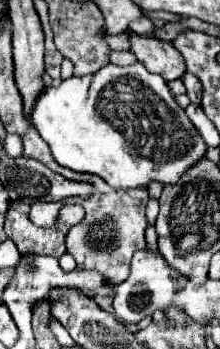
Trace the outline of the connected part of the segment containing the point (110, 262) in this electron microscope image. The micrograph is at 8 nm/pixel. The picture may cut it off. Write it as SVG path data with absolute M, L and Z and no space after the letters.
M29 128L27 134L23 134L21 138L23 138L23 154L25 156L31 156L35 160L45 162L47 168L51 168L53 172L59 172L61 176L65 176L69 180L91 182L93 184L91 196L87 196L87 198L69 198L69 200L63 200L63 202L33 202L31 204L31 212L29 212L29 220L35 226L53 226L61 206L65 206L65 204L81 204L85 208L85 220L69 230L67 252L77 260L79 268L93 268L93 270L101 272L103 276L109 276L109 280L113 280L113 284L121 284L129 276L129 266L131 266L133 254L137 250L145 248L145 230L147 230L145 204L149 200L147 190L145 188L113 190L97 176L79 174L79 172L73 172L69 168L59 166L53 160L47 142L39 136L39 132L35 128Z

